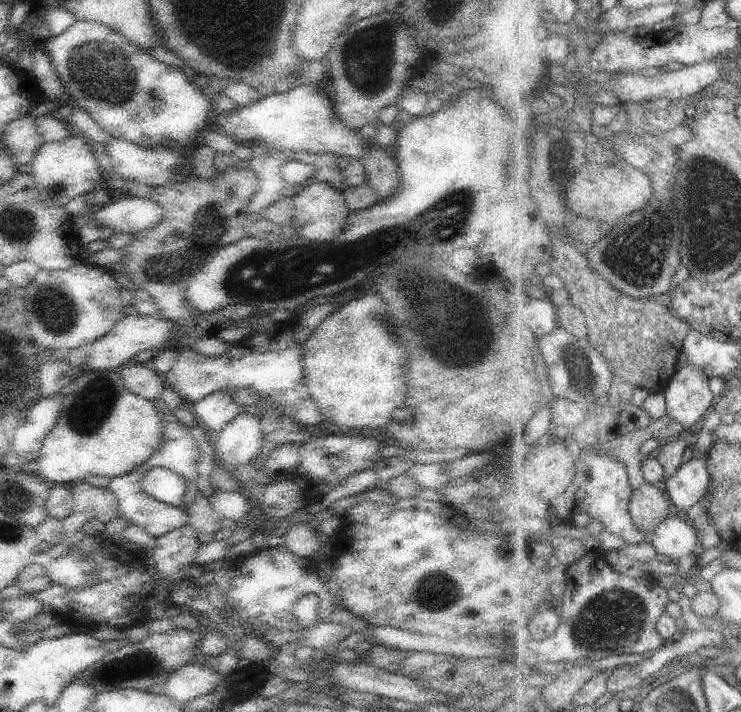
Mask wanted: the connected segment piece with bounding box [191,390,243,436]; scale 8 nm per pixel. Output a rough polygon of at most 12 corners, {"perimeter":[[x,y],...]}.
{"perimeter":[[231,390],[214,392],[191,408],[213,436],[243,409]]}

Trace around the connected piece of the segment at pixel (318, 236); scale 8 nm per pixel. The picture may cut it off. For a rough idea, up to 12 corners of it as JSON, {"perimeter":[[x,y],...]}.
{"perimeter":[[314,180],[293,198],[297,236],[332,242],[350,209],[342,191]]}

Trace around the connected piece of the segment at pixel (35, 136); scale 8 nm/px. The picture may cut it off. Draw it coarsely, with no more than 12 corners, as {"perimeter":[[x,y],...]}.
{"perimeter":[[36,119],[8,124],[4,144],[16,166],[28,166],[42,146]]}

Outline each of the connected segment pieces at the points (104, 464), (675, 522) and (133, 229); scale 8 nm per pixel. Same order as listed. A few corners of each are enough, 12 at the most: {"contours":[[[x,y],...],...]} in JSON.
{"contours":[[[87,369],[44,440],[38,475],[130,474],[164,418],[116,369]],[[685,514],[667,518],[653,544],[665,558],[696,557],[698,526]],[[115,196],[95,208],[95,223],[136,234],[159,227],[160,204],[146,197]]]}

